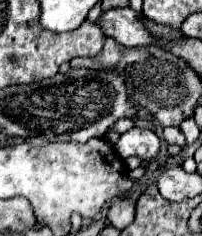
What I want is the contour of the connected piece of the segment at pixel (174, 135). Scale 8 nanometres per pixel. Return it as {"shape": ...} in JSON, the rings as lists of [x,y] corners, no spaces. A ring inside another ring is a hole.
{"shape":[[[168,126],[168,128],[164,128],[164,140],[166,140],[168,144],[178,144],[178,146],[184,146],[184,144],[186,144],[184,134],[182,134],[182,130],[180,130],[178,126]]]}

